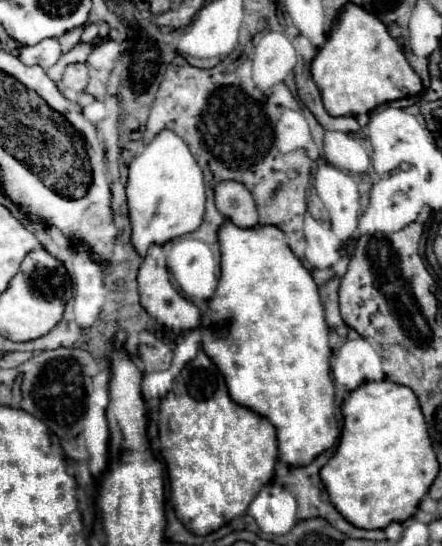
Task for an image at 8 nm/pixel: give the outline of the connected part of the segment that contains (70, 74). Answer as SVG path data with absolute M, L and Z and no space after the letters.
M69 64L65 68L65 74L63 74L63 82L73 88L75 92L81 92L87 84L87 66L85 64Z

